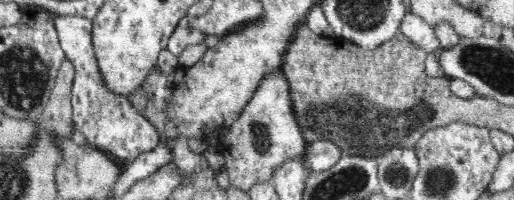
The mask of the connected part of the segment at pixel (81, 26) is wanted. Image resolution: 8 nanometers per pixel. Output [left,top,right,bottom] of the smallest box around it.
[53,16,162,164]

